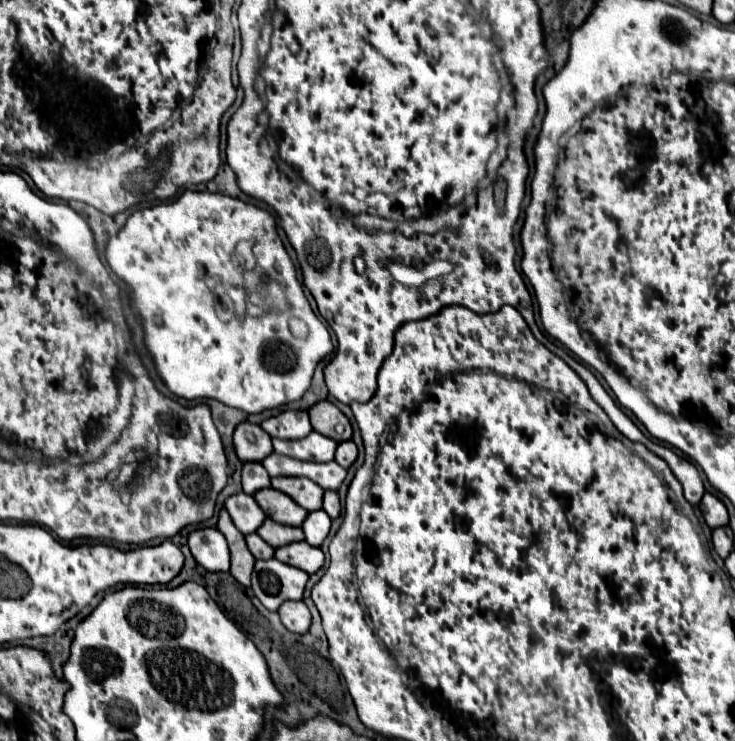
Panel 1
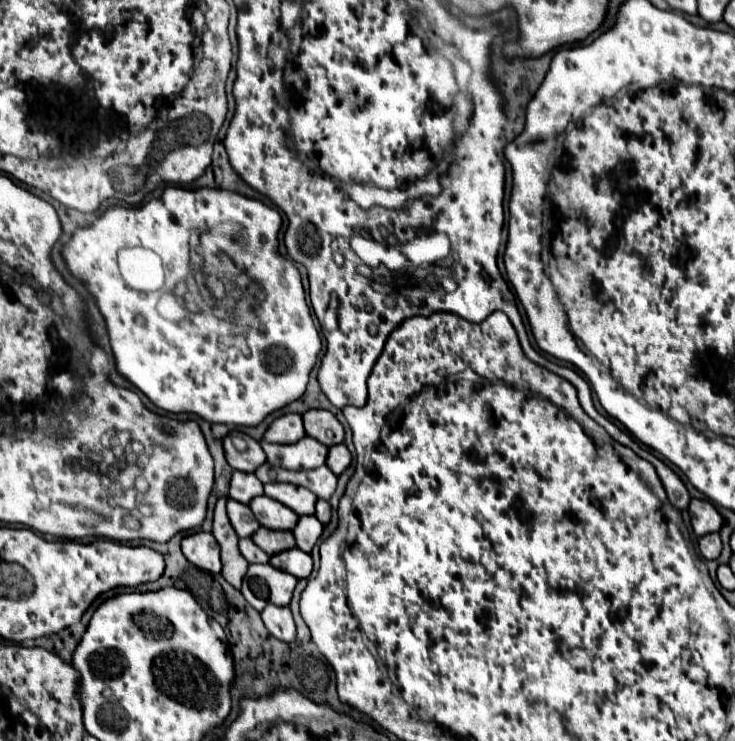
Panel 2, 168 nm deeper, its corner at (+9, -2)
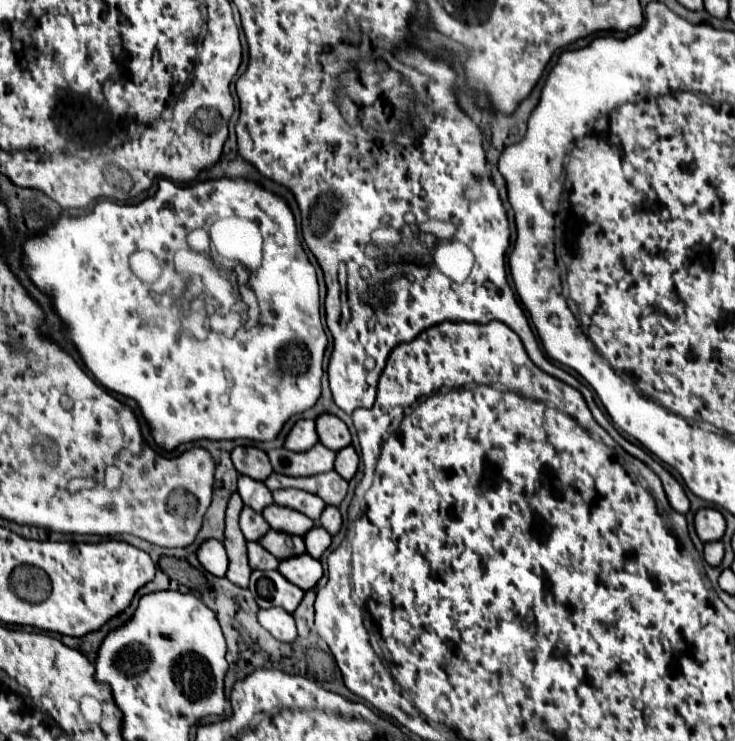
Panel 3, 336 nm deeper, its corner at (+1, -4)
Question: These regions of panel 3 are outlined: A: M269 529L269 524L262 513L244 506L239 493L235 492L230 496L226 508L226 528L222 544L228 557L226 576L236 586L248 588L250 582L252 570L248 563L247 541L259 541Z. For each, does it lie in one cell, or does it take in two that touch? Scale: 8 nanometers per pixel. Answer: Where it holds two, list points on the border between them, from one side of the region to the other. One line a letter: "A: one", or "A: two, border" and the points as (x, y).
A: two, border (244, 506), (239, 512), (238, 524), (242, 535), (247, 540)

